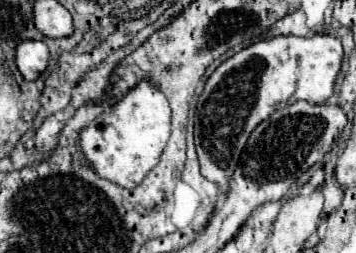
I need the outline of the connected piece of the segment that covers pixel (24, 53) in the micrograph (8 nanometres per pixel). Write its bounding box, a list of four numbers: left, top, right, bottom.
[17,41,49,81]

